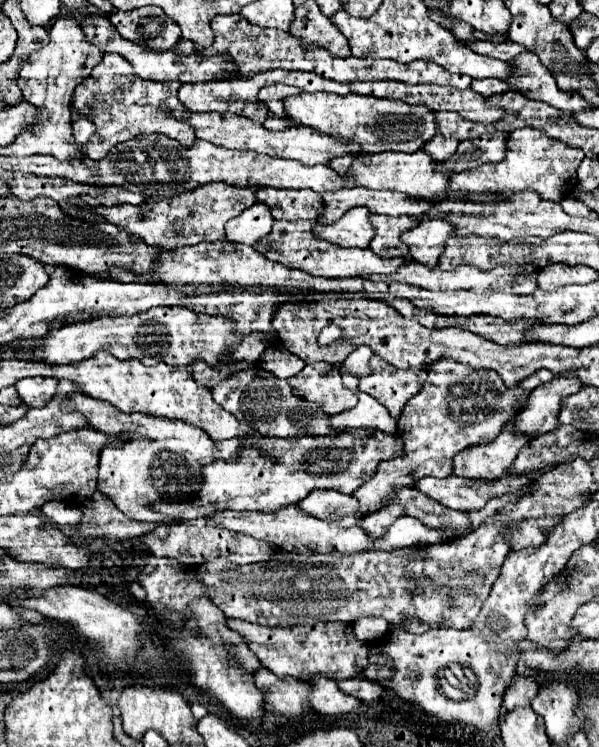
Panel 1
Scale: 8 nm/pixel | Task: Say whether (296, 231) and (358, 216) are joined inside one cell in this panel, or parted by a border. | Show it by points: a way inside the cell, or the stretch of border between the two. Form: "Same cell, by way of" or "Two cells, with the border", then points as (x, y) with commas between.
Two cells, with the border (313, 224), (315, 236), (331, 242), (331, 244), (336, 244), (343, 248), (369, 247)

